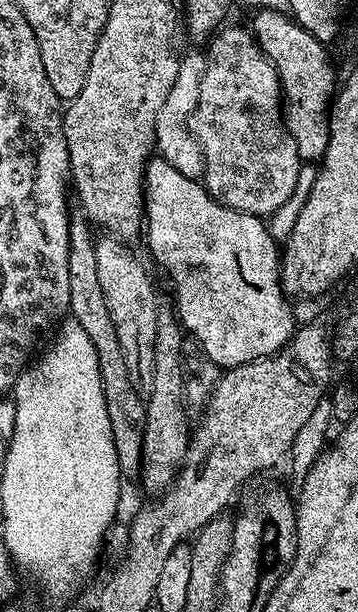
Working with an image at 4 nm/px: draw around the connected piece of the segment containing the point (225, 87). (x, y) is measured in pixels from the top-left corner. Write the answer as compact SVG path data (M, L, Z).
M247 27L225 28L217 31L209 41L211 44L209 50L206 50L206 68L200 84L200 96L188 126L205 156L202 182L209 195L219 204L237 212L266 218L292 196L302 159L282 115L281 84L273 61L264 55Z

